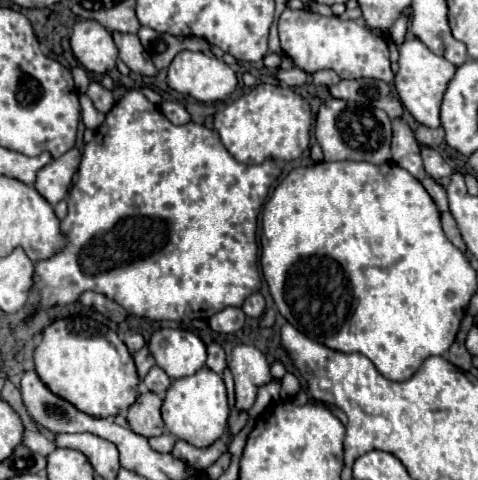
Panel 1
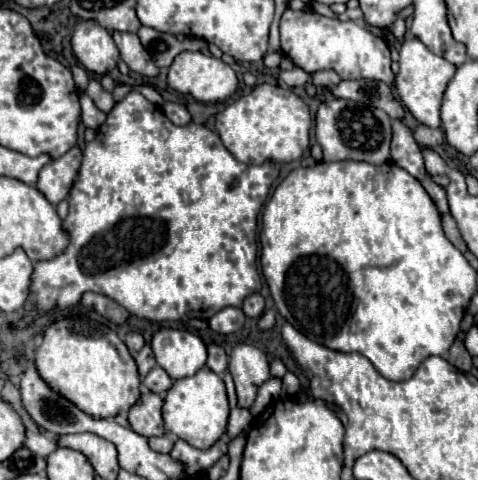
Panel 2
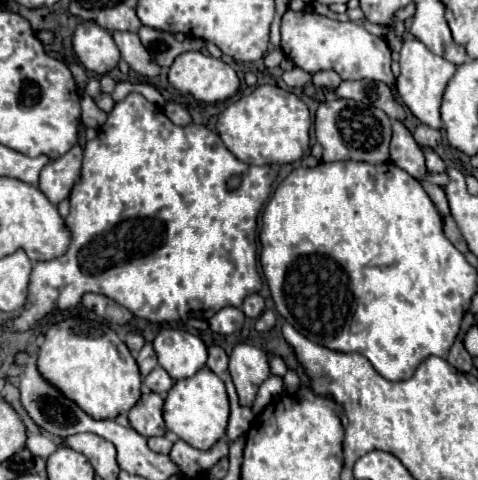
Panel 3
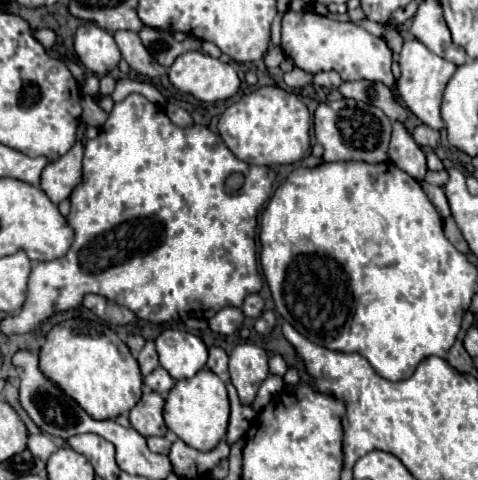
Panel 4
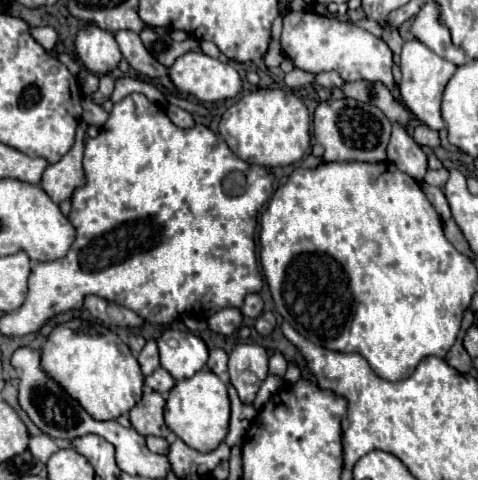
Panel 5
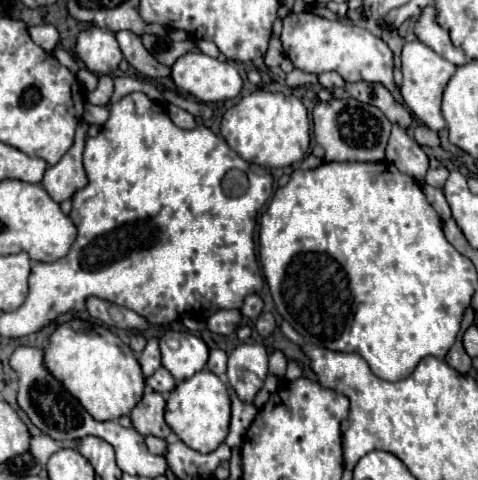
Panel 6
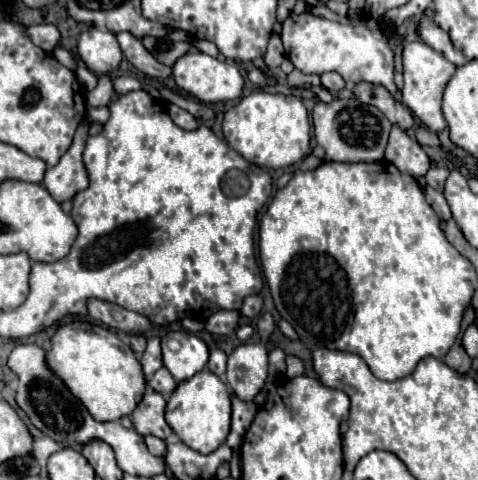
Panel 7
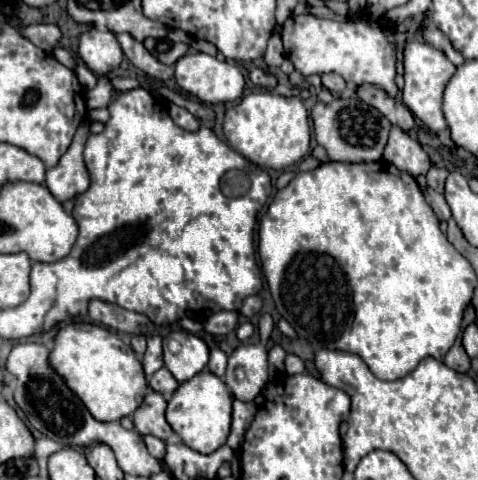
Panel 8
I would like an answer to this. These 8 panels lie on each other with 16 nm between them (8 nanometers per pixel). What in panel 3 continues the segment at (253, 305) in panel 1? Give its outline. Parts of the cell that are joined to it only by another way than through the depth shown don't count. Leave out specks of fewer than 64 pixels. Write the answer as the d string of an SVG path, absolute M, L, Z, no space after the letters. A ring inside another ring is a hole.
M260 294L248 296L248 298L244 300L242 310L244 310L244 314L246 314L248 318L258 318L258 316L262 314L262 310L264 310L264 298L262 298Z

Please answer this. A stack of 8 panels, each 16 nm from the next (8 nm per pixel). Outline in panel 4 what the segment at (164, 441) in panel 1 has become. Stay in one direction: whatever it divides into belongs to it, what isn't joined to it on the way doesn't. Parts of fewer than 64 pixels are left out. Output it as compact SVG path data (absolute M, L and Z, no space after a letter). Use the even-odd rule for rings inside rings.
M148 438L148 448L152 452L158 452L158 454L168 454L168 448L172 446L172 442L168 438Z

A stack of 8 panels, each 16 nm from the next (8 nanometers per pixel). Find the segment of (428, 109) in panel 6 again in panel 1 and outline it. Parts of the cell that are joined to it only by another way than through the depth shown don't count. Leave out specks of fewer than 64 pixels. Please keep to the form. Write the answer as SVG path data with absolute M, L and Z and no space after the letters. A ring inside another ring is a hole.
M418 38L406 40L400 46L400 60L398 60L398 72L394 76L394 88L404 104L404 108L424 126L438 128L440 126L440 104L442 96L446 92L448 82L452 80L456 72L456 66L450 64L446 58L436 56L428 50L426 44L422 44Z

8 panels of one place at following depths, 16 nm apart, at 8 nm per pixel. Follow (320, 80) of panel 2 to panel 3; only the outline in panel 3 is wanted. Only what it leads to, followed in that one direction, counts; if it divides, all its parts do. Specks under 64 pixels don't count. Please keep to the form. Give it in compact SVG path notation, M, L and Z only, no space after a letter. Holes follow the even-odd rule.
M334 70L316 72L312 80L314 80L314 84L316 84L316 86L324 86L324 88L328 88L328 90L336 88L336 84L340 84L340 82L342 82L342 78L340 78L340 76L338 76Z

